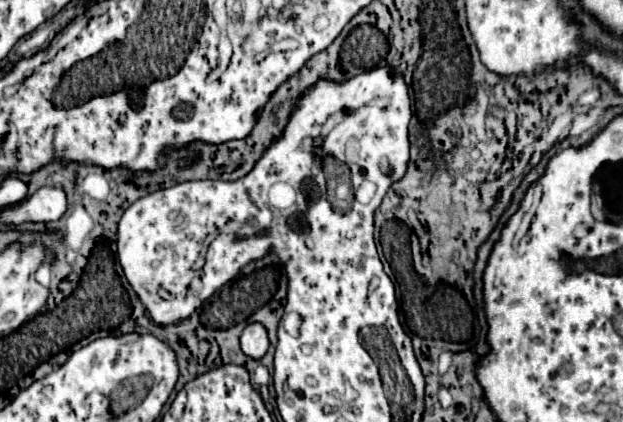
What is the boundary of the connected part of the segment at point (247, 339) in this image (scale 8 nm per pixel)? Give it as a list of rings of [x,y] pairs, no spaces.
[[[259,322],[247,324],[243,334],[241,334],[241,348],[251,358],[263,358],[267,348],[269,348],[267,328],[263,324],[259,324]]]

